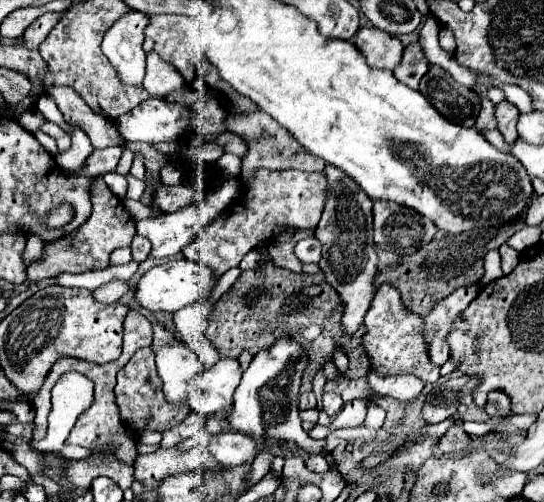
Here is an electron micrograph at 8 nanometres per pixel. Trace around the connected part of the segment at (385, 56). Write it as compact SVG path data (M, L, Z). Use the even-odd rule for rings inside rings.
M360 28L354 46L364 54L366 64L378 70L394 70L402 60L402 42L376 28Z

